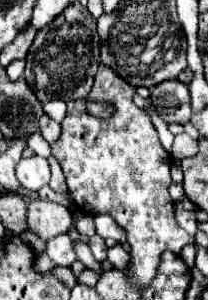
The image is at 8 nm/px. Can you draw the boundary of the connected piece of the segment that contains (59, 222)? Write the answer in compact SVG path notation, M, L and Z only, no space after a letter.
M38 199L28 201L28 231L36 233L42 241L66 233L70 225L72 225L72 213L64 205Z

